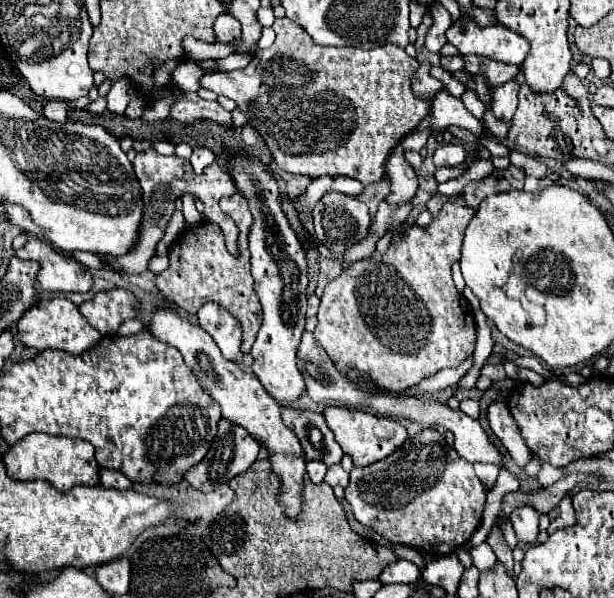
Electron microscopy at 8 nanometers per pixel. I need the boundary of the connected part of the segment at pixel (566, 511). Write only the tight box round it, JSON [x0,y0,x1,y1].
[547,496,577,534]

